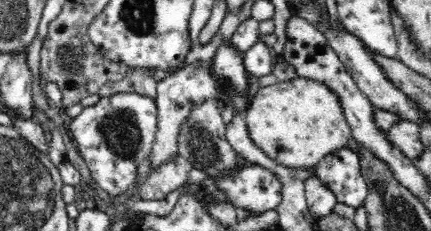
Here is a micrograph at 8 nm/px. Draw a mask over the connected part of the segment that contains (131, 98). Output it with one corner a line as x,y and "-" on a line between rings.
116,93
101,97
94,106
84,107
73,120
67,120
66,130
80,157
86,162
92,179
110,196
120,196
135,186
138,166
149,159
157,131
157,104
151,97
138,93

